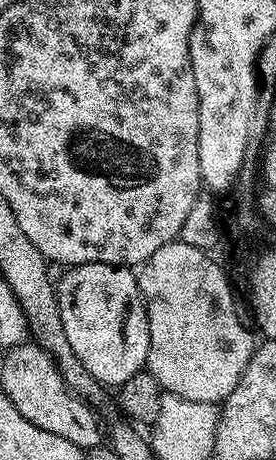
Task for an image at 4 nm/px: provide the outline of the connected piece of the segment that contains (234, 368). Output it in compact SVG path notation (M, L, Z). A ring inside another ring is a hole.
M174 241L163 245L163 249L158 249L143 264L139 271L139 282L141 284L141 297L145 300L145 312L147 313L147 321L149 322L149 348L147 349L147 361L145 362L144 370L149 371L151 377L155 377L155 381L159 381L162 392L174 395L175 397L187 397L187 401L203 401L204 403L220 405L233 392L235 385L239 385L239 381L243 377L243 373L253 356L255 342L253 343L254 332L250 330L247 323L247 328L245 328L244 321L237 316L237 305L233 301L233 291L229 288L229 279L225 276L224 269L216 262L218 260L208 250L201 250L195 248L194 245Z

